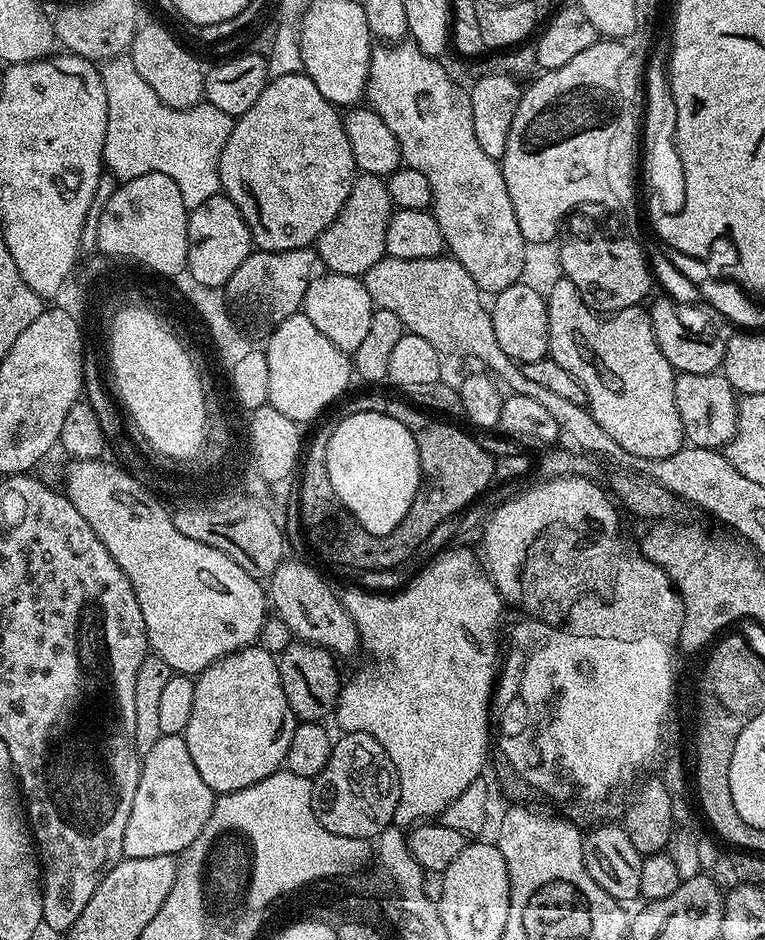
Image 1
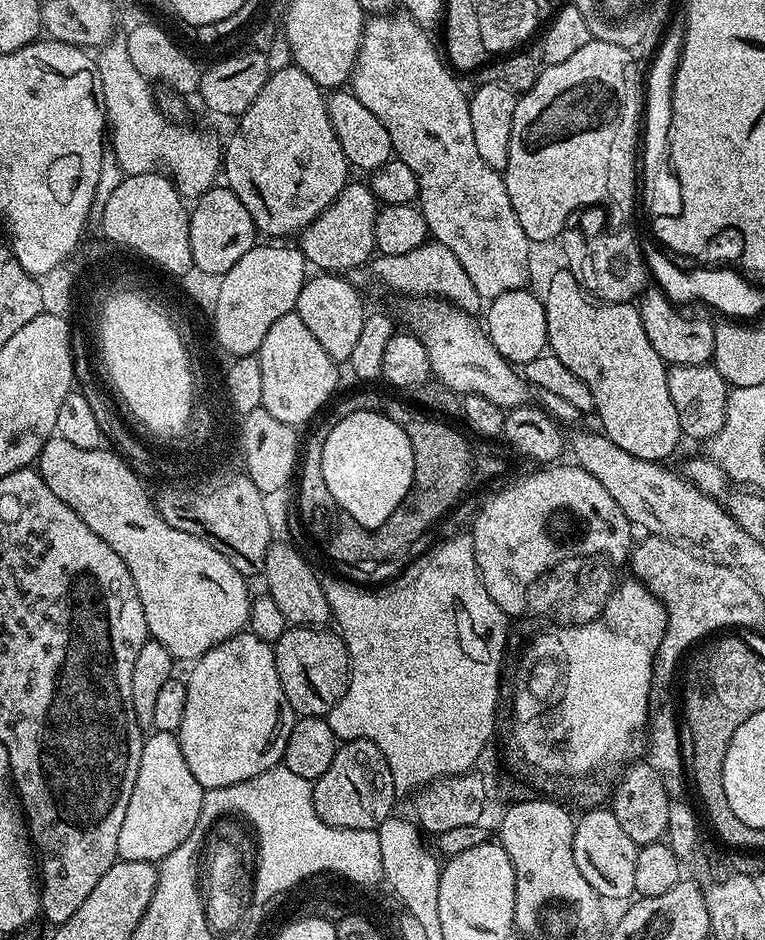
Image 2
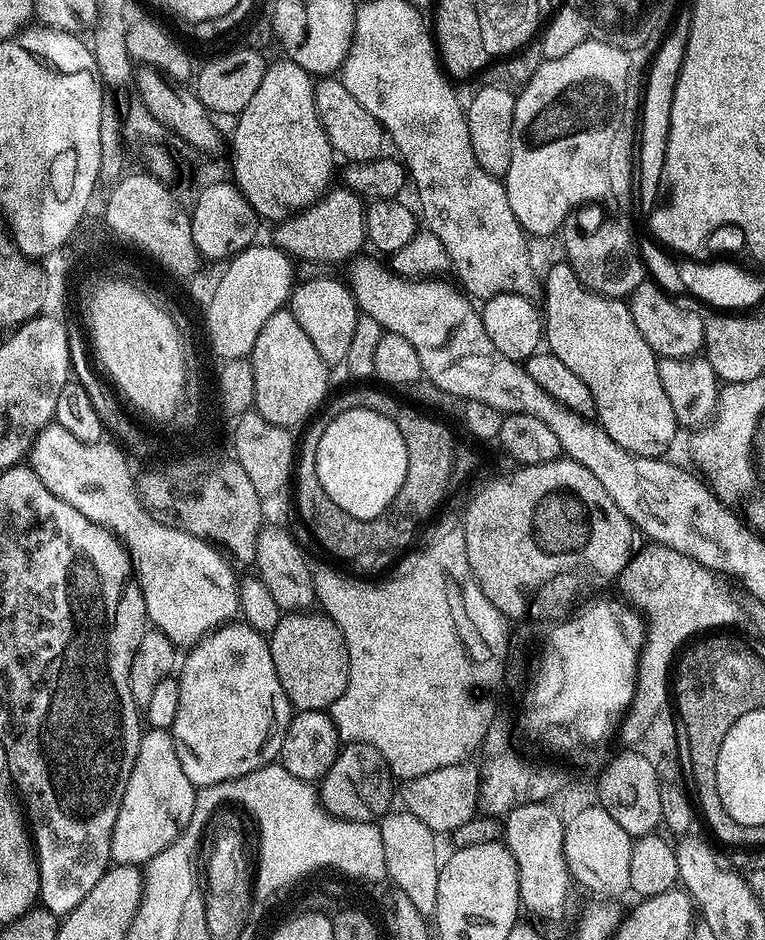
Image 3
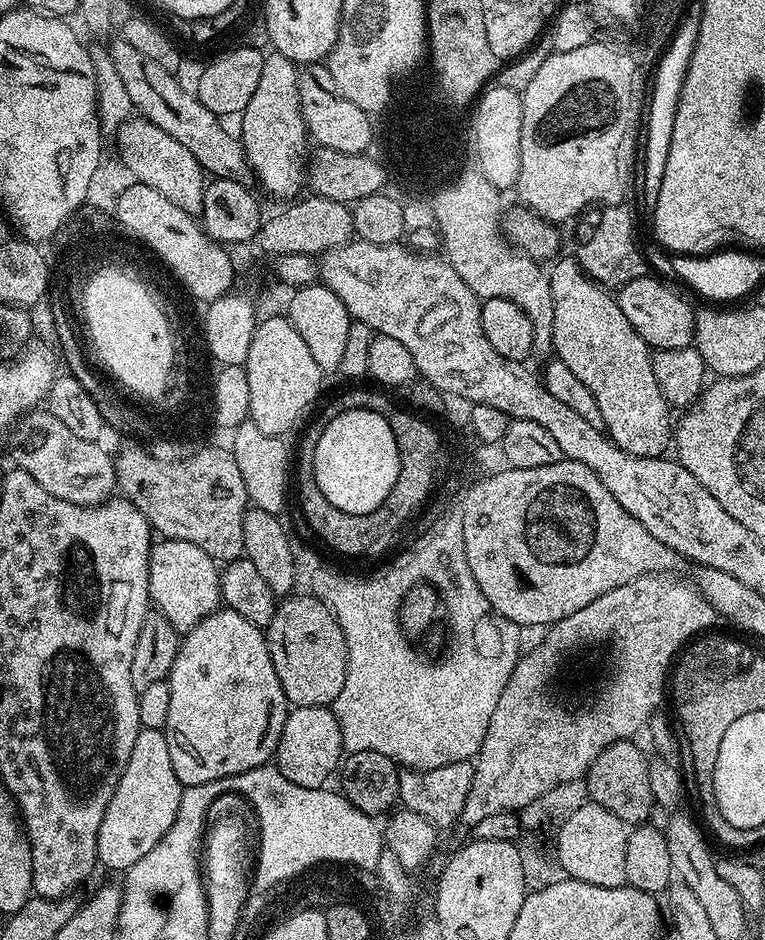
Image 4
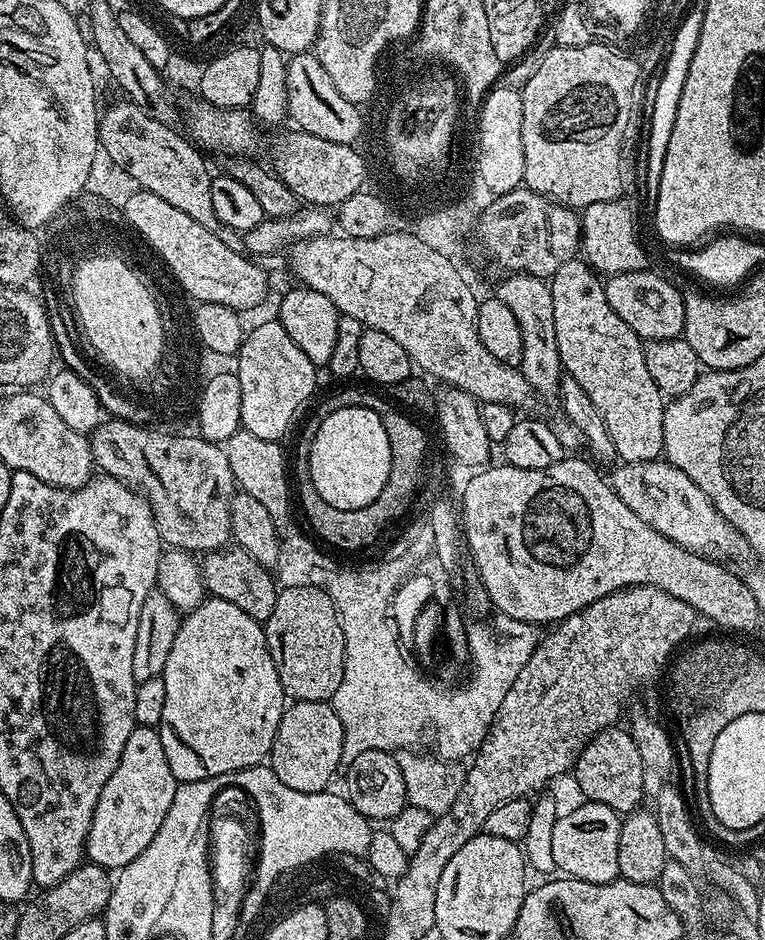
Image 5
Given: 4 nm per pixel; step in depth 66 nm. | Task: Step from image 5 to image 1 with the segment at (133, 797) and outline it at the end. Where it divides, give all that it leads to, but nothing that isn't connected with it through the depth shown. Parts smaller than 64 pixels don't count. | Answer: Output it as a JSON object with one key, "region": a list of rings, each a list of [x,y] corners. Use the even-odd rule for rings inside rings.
{"region":[[[183,735],[160,736],[140,761],[138,790],[134,790],[134,806],[130,806],[130,822],[122,837],[127,858],[158,858],[183,854],[202,834],[206,818],[216,805],[217,793],[202,782],[202,774],[194,767],[194,758],[186,750]]]}

